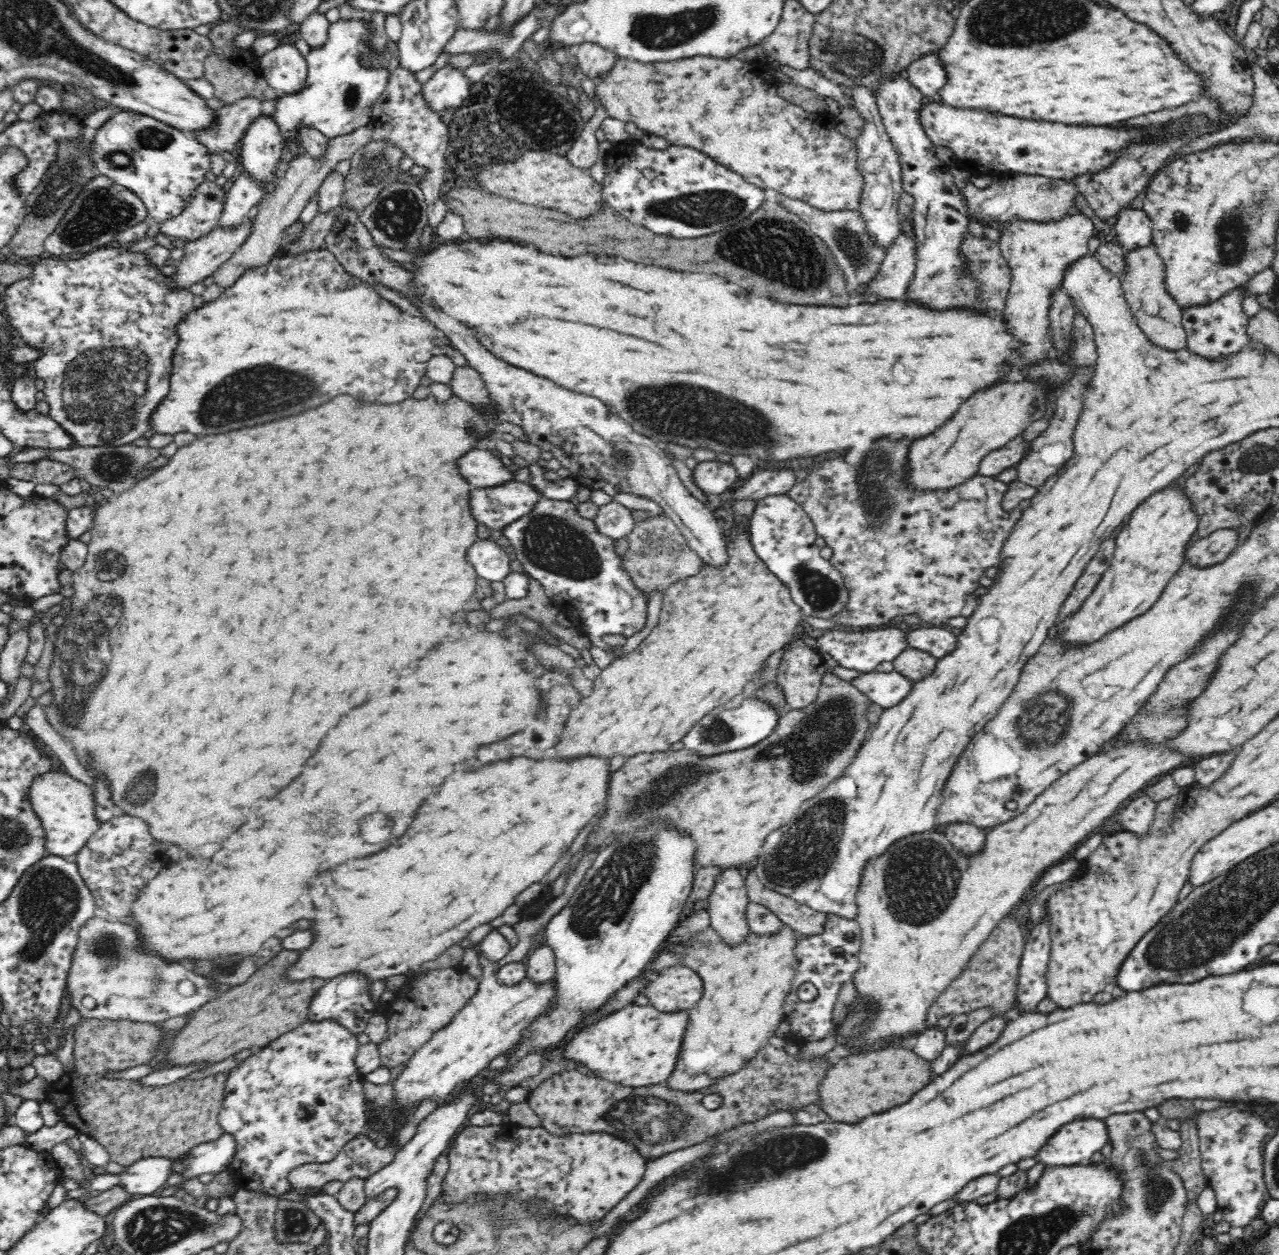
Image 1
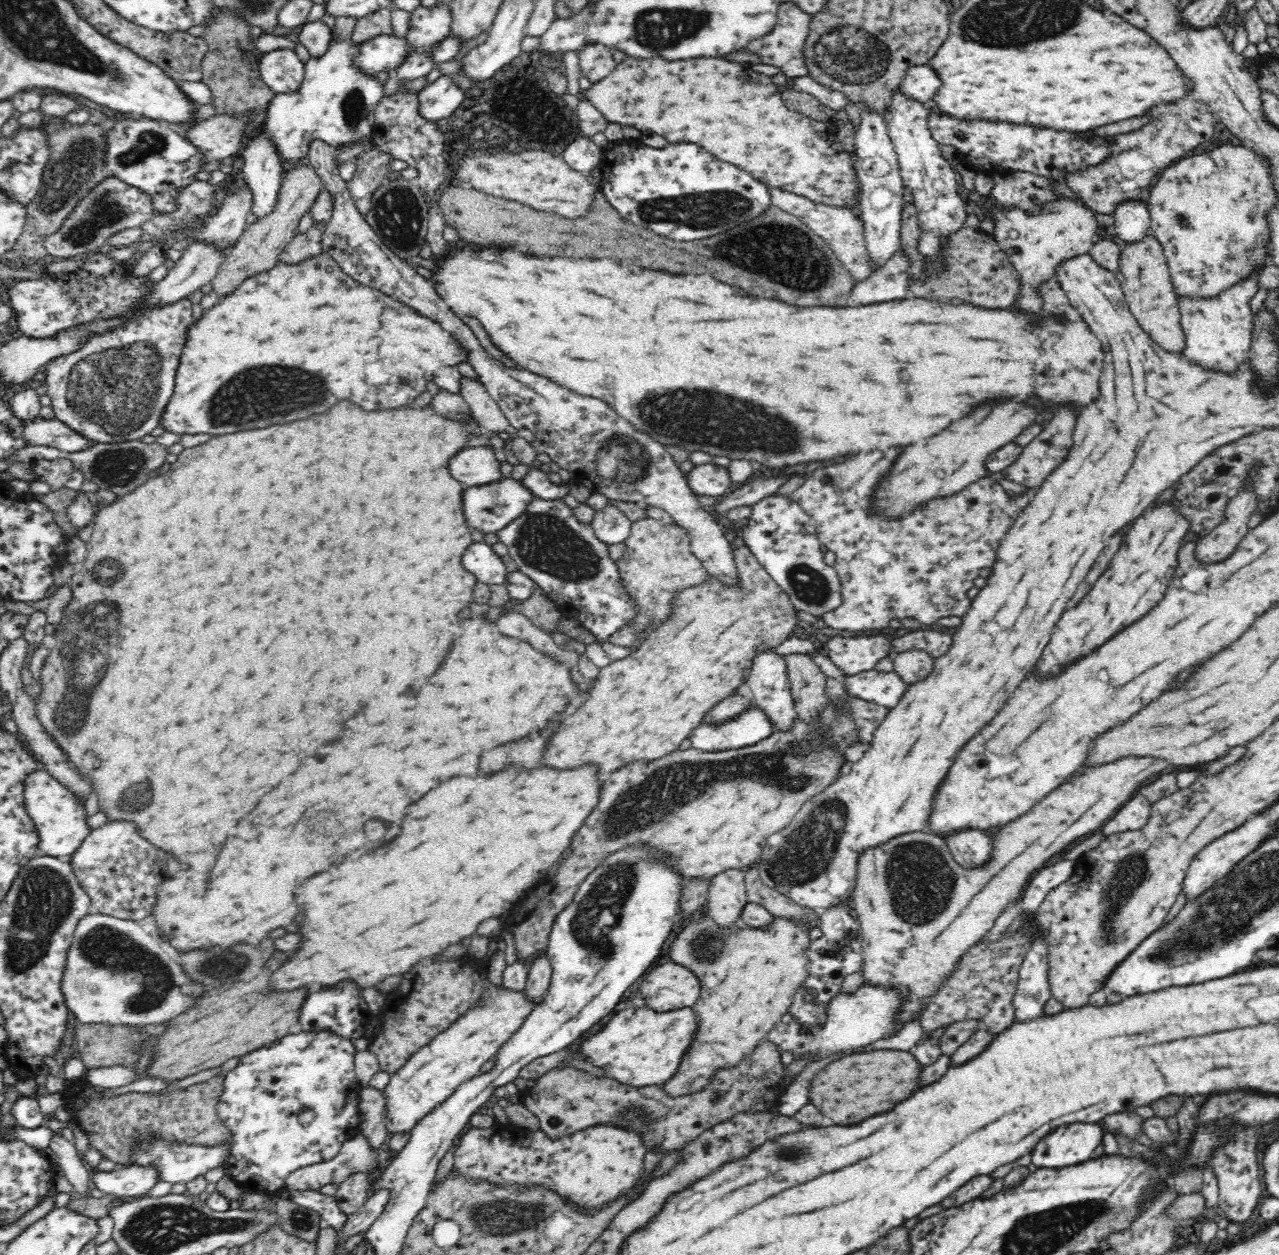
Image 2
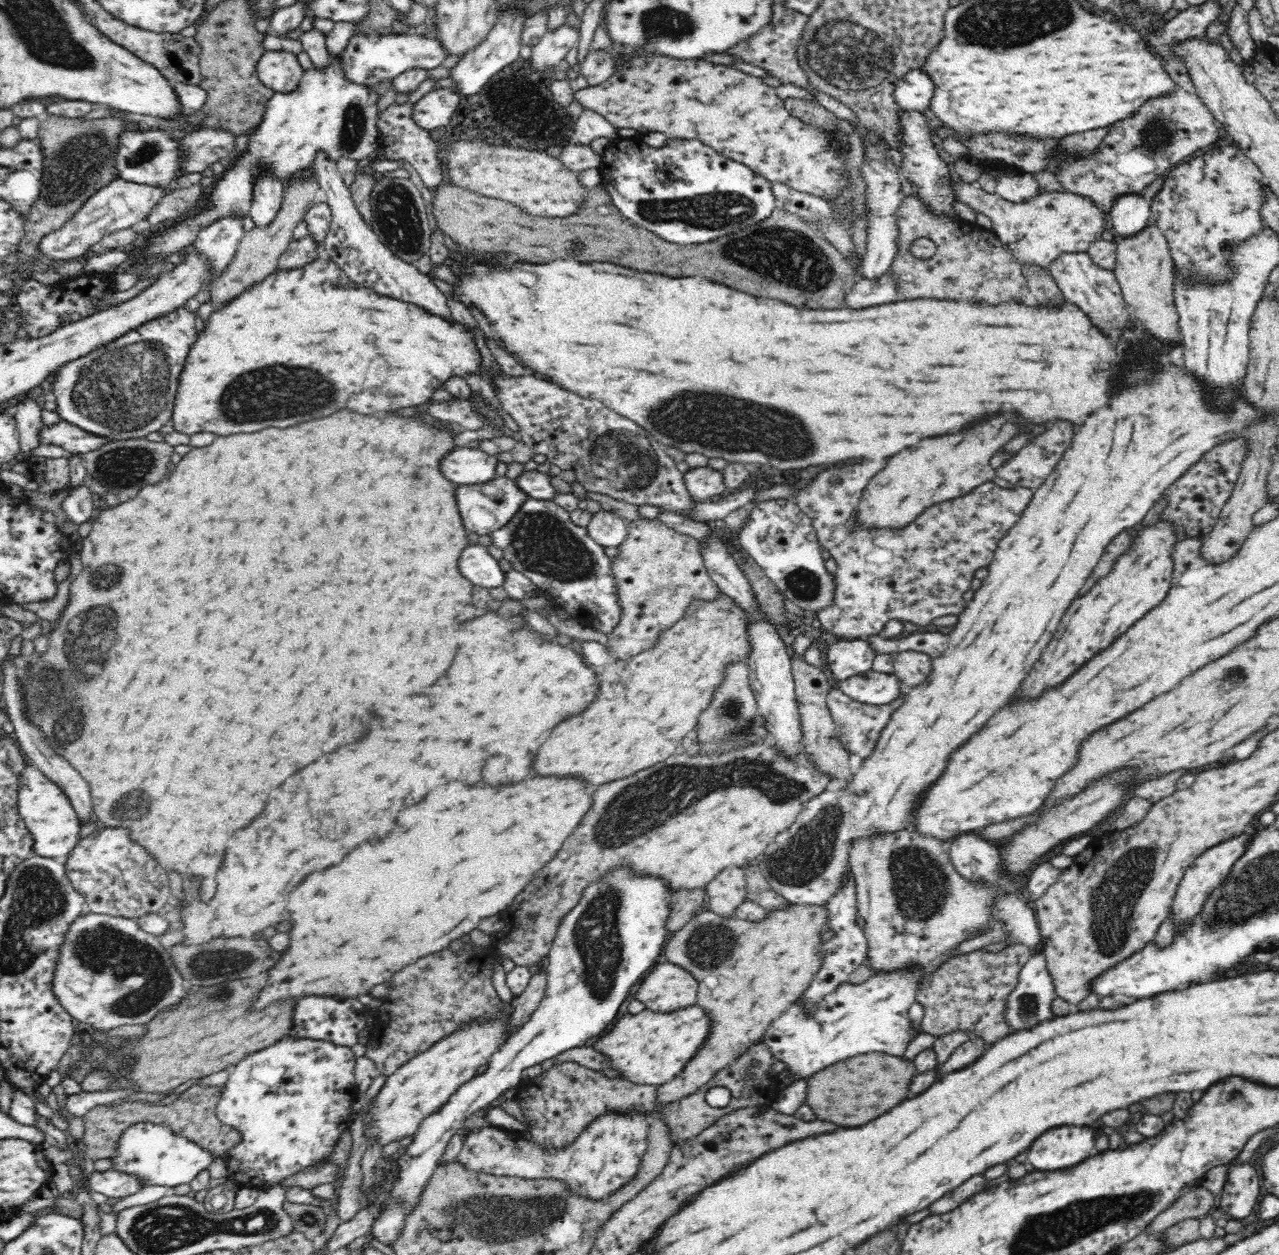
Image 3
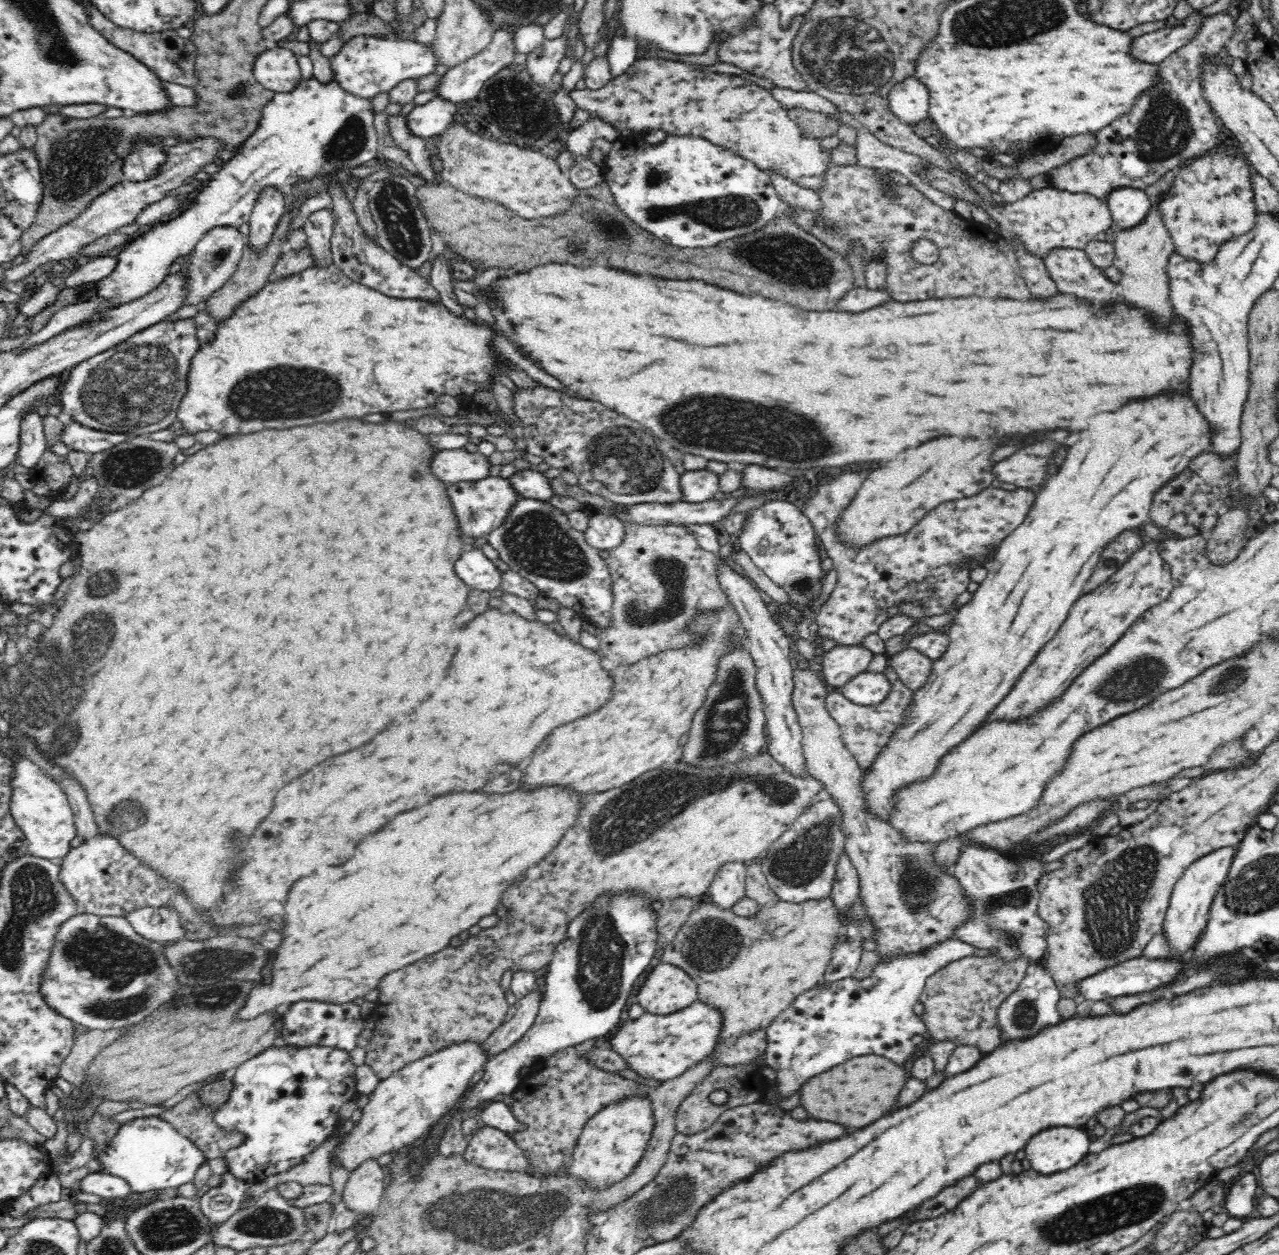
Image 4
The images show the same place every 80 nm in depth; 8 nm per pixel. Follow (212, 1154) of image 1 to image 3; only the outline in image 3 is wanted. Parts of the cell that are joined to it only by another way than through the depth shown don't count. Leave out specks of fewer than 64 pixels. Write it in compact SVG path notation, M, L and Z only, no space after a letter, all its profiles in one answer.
M138 1122L124 1128L116 1154L110 1158L112 1169L134 1175L144 1186L178 1186L188 1184L200 1171L206 1170L214 1160L212 1153L202 1149L194 1142L176 1134L164 1124Z

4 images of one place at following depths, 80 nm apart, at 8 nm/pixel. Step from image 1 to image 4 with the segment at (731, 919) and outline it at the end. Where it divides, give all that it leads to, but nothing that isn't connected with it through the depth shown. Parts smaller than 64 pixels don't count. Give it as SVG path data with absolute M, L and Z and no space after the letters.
M742 862L724 864L716 874L715 880L710 884L706 898L717 906L732 909L738 900L745 897L746 872L747 867Z

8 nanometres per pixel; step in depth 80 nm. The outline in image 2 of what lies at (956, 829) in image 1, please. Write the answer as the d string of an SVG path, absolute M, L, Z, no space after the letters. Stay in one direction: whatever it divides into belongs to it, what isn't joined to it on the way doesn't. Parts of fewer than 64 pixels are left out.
M980 829L962 830L944 837L954 860L966 869L984 868L992 858L993 840Z

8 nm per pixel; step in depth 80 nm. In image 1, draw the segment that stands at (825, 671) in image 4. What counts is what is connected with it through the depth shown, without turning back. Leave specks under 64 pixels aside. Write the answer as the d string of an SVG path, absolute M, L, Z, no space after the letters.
M893 626L873 630L848 630L834 628L817 638L818 652L830 656L838 665L856 672L872 672L884 662L894 661L906 649L906 632Z

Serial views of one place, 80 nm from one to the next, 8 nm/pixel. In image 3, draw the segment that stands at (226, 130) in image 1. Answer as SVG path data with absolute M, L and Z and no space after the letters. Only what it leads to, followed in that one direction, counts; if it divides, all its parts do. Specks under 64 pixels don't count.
M198 129L185 134L178 144L180 149L180 174L174 176L174 181L194 174L202 173L220 158L226 158L234 150L236 144L235 136L232 133L219 129Z

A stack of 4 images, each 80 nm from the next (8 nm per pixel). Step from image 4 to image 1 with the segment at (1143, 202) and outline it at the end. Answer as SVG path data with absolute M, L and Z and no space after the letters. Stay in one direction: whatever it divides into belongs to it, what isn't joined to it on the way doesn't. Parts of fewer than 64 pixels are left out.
M1141 204L1124 206L1116 217L1117 221L1109 231L1116 235L1116 240L1125 250L1140 248L1153 242L1151 220Z

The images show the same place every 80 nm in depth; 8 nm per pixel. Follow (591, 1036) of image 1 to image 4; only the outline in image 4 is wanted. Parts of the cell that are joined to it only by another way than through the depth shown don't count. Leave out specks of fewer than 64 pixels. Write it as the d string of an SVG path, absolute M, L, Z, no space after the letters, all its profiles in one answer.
M698 1000L680 1012L672 1012L668 1016L645 1012L634 1022L622 1024L610 1044L626 1060L629 1068L642 1078L667 1081L684 1074L684 1071L713 1054L712 1048L719 1042L722 1024L720 1012Z

